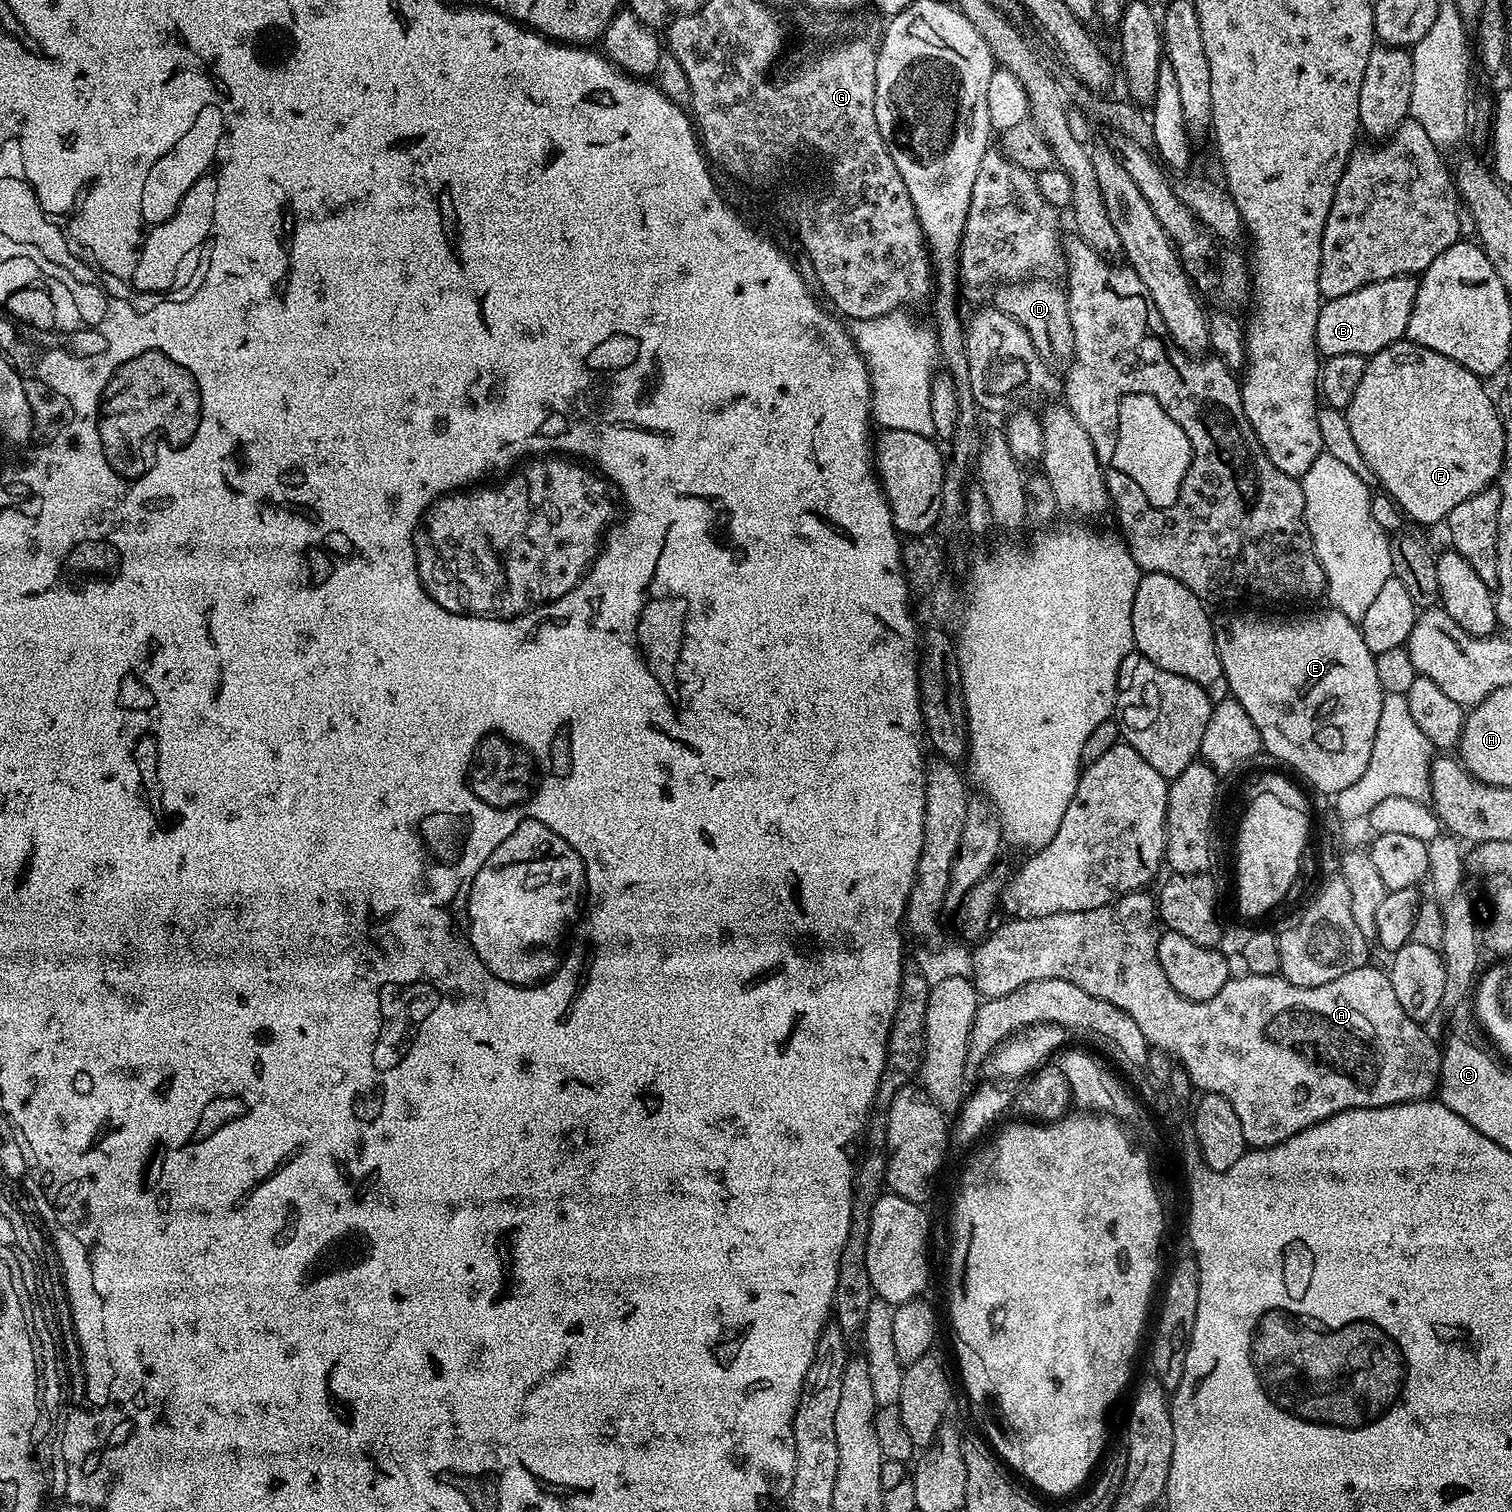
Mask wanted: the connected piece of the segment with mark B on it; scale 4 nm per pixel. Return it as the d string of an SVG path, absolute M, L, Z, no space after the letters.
M1415 275L1395 276L1362 286L1350 294L1342 294L1342 298L1324 300L1316 327L1317 352L1324 358L1338 354L1358 354L1367 358L1405 339L1417 283Z

